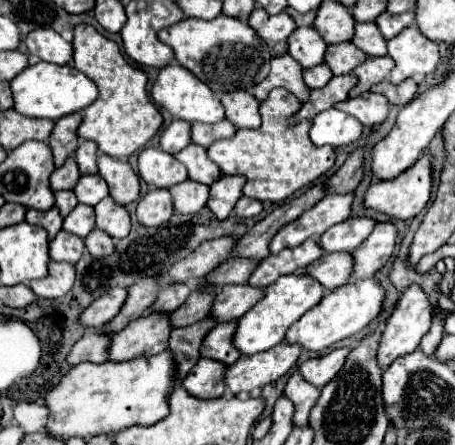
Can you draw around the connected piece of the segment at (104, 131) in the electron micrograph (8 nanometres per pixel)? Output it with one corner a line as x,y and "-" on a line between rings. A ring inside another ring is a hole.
77,25
73,33
73,67
95,81
99,89
99,99
83,109
85,115
77,129
77,137
95,141
99,151
109,157
125,159
139,151
163,123
161,113
147,97
147,75
145,71
139,73
133,69
121,55
117,43
103,37
95,27

